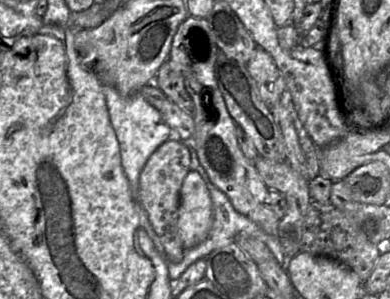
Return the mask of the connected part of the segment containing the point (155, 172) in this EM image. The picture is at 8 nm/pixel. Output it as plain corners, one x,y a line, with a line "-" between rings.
172,137
150,155
139,176
137,203
146,213
154,233
159,238
168,263
180,262
185,254
178,233
177,220
180,190
184,178
190,171
190,163
191,155
187,143

